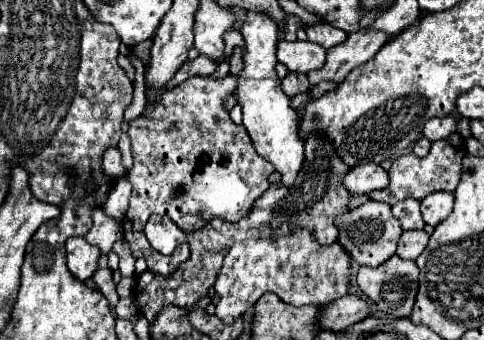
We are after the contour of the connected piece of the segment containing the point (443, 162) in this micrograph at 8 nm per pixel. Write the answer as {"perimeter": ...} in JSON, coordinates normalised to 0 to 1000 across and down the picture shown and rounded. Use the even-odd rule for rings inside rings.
{"perimeter":[[[940,388],[936,400],[919,406],[919,412],[903,412],[890,424],[890,441],[878,465],[849,453],[837,453],[820,471],[812,471],[808,494],[804,494],[804,547],[791,559],[771,559],[758,576],[767,588],[779,594],[795,594],[795,600],[820,600],[824,588],[837,582],[857,582],[857,588],[874,588],[878,576],[919,559],[919,565],[940,565],[944,541],[948,541],[948,512],[952,512],[952,471],[961,459],[961,418],[957,406]]]}

